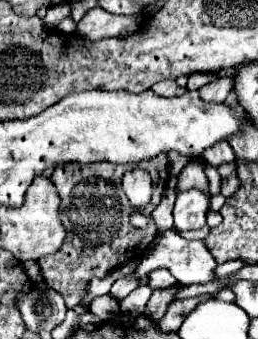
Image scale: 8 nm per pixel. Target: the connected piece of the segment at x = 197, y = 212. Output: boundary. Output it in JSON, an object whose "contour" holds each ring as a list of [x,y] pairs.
{"contour":[[[185,190],[177,194],[173,216],[177,230],[193,230],[201,228],[207,218],[209,198],[201,190]]]}

